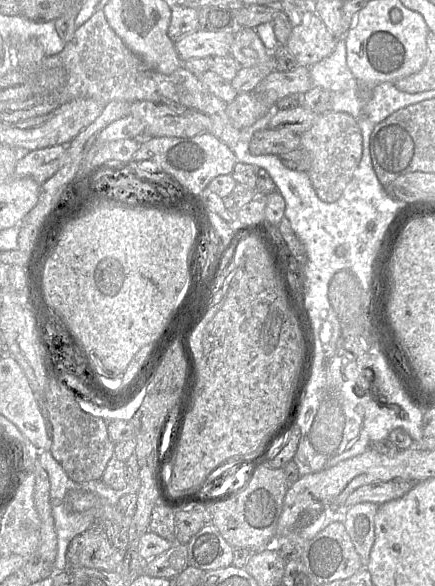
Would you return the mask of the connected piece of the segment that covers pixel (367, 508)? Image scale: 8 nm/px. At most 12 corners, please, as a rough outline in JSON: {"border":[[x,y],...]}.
{"border":[[379,505],[344,510],[343,522],[363,567],[375,541]]}

